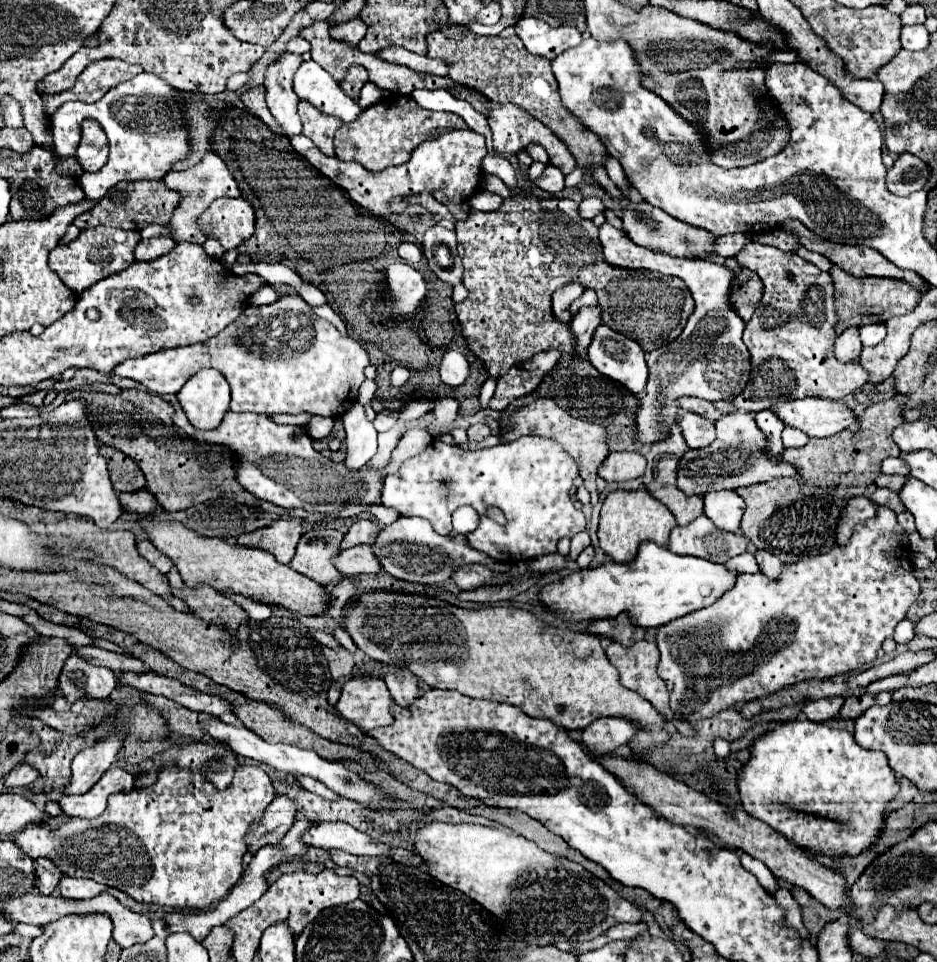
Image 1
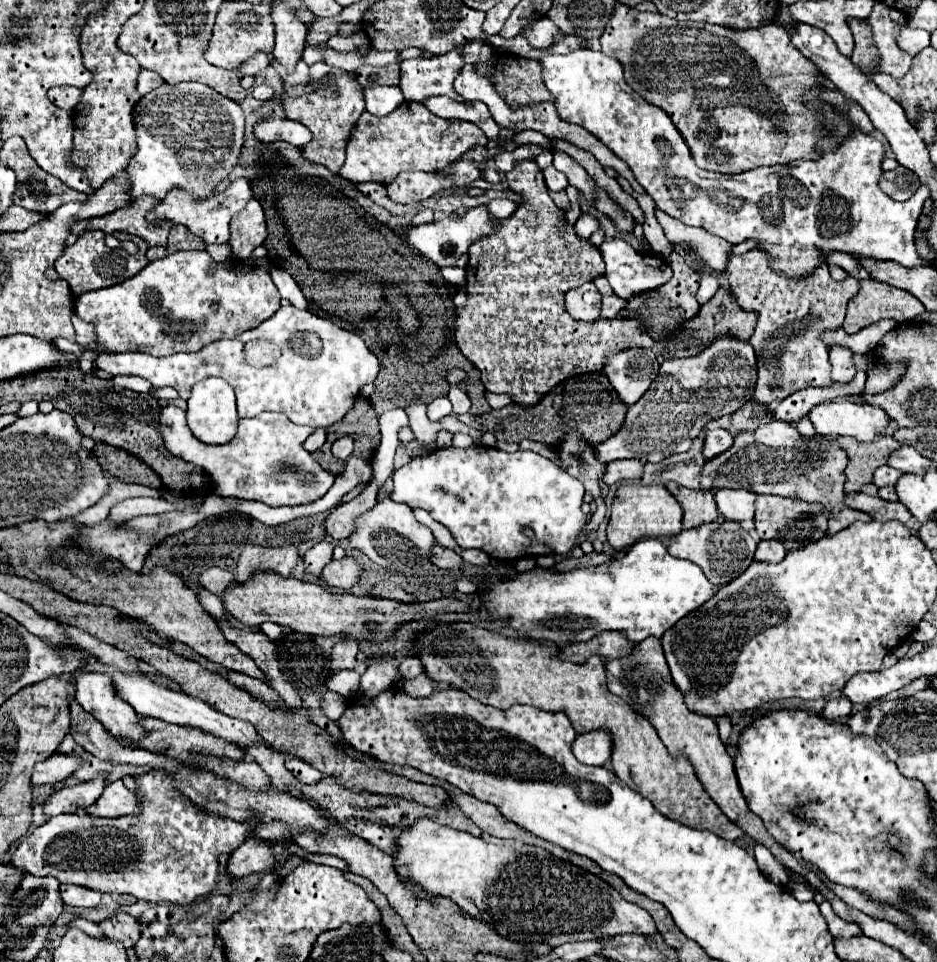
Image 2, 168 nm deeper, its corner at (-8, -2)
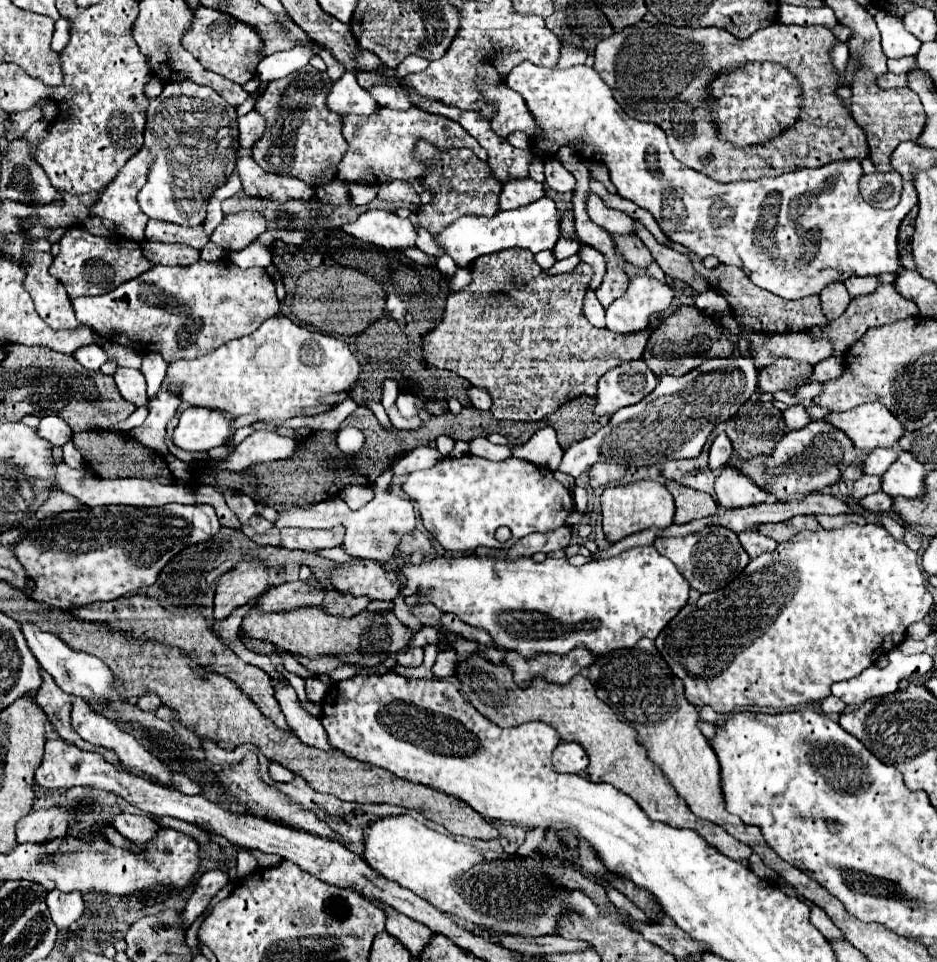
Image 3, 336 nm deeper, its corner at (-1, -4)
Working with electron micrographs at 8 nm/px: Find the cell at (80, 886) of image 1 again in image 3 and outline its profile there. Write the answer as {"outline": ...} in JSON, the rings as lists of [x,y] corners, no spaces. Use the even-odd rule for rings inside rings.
{"outline":[[[57,889],[47,895],[49,913],[59,929],[67,929],[73,921],[77,921],[85,909],[81,893],[61,893]]]}

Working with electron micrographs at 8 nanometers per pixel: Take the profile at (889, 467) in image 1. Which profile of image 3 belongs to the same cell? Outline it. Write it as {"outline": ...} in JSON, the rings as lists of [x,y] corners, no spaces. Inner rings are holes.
{"outline":[[[861,475],[855,481],[855,489],[853,489],[853,497],[855,499],[863,499],[871,493],[877,493],[881,489],[881,477],[873,477],[873,475]]]}

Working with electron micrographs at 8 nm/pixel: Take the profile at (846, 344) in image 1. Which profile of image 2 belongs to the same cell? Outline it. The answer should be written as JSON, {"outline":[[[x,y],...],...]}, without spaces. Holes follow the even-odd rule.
{"outline":[[[856,373],[850,383],[834,383],[827,388],[808,387],[804,391],[798,391],[776,405],[776,419],[796,423],[802,415],[806,415],[812,409],[812,405],[834,401],[836,397],[862,395],[864,383],[866,383],[866,373]]]}

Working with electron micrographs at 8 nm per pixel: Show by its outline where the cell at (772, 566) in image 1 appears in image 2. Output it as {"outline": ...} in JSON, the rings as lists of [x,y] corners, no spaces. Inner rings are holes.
{"outline":[[[760,541],[758,543],[758,549],[756,549],[756,555],[754,559],[756,561],[766,561],[766,563],[776,563],[776,561],[782,561],[786,555],[786,549],[780,541]]]}

